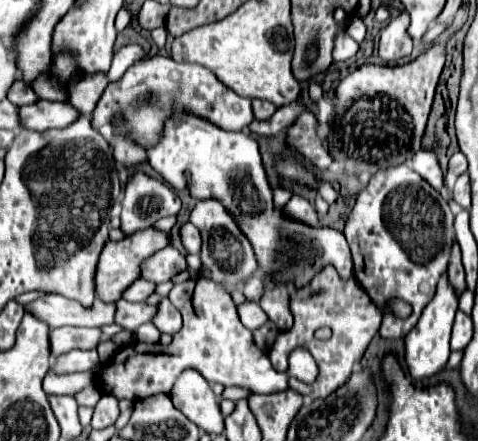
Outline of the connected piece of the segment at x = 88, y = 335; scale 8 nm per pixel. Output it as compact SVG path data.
M59 327L51 329L51 359L71 349L95 349L101 341L101 329L89 327Z

